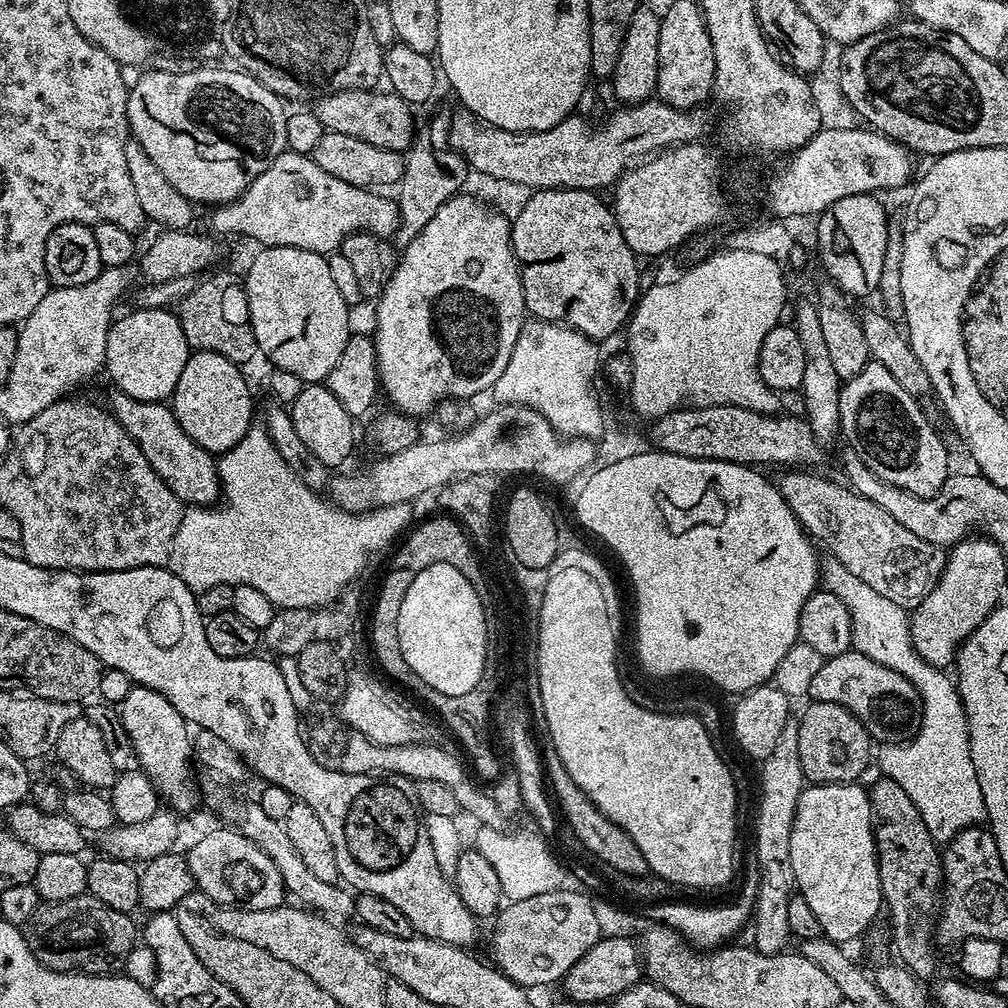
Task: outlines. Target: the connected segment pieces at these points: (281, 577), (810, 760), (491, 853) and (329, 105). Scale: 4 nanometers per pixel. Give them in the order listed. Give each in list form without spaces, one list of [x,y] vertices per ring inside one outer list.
[[[263,426],[249,428],[242,438],[242,442],[238,442],[229,452],[223,453],[219,457],[218,467],[220,470],[222,503],[219,506],[189,507],[185,511],[182,522],[174,534],[174,542],[168,555],[167,567],[175,576],[182,578],[182,582],[186,582],[186,586],[197,594],[210,586],[218,586],[219,584],[230,584],[233,586],[245,584],[246,586],[254,586],[254,590],[262,590],[262,594],[266,594],[266,598],[270,598],[270,602],[276,605],[277,609],[290,607],[326,608],[334,605],[344,595],[346,589],[351,585],[348,583],[367,566],[368,559],[375,552],[382,551],[396,536],[396,532],[392,528],[376,528],[375,515],[346,512],[341,508],[333,506],[327,499],[324,499],[325,501],[319,500],[316,497],[319,495],[313,489],[305,486],[294,474],[294,470],[290,470],[290,466],[286,466],[286,462],[282,460],[282,454],[278,454],[278,450],[270,438],[268,429]]]
[[[812,702],[808,704],[809,708],[801,714],[800,720],[796,724],[796,729],[798,730],[798,758],[802,762],[802,770],[804,771],[805,781],[811,782],[813,784],[846,784],[849,782],[856,782],[861,779],[860,775],[867,770],[868,767],[873,767],[874,764],[874,748],[872,752],[872,746],[874,746],[874,739],[870,733],[868,733],[867,726],[855,716],[854,713],[848,708],[843,708],[841,705],[836,705],[834,702]]]
[[[488,824],[482,826],[476,836],[475,849],[482,854],[490,866],[497,870],[498,880],[507,901],[522,901],[537,894],[557,891],[563,884],[564,872],[552,854],[547,839],[539,833],[514,832],[508,834]]]
[[[348,88],[346,91],[325,93],[313,105],[312,111],[325,131],[347,134],[378,146],[379,149],[405,153],[412,145],[414,138],[414,112],[399,95],[385,90]]]

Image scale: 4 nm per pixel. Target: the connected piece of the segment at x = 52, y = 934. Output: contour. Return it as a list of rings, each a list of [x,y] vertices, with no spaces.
[[[90,895],[42,902],[22,926],[28,948],[55,972],[87,972],[90,976],[108,974],[138,944],[138,924],[126,912],[119,912]]]

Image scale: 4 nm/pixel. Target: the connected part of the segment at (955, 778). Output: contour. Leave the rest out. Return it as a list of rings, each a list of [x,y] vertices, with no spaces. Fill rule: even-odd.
[[[829,559],[827,563],[822,568],[822,584],[827,591],[833,592],[842,602],[846,602],[846,610],[850,610],[852,648],[864,654],[866,658],[873,659],[874,662],[904,675],[920,692],[923,711],[920,714],[919,728],[911,739],[885,743],[881,747],[884,749],[881,752],[879,749],[878,752],[878,768],[880,764],[881,770],[884,771],[881,773],[887,779],[898,782],[898,786],[902,786],[902,790],[910,794],[910,802],[918,806],[918,814],[922,814],[922,822],[926,822],[926,830],[930,830],[935,840],[938,842],[953,840],[962,830],[979,825],[986,816],[982,786],[978,786],[974,762],[970,762],[968,719],[964,713],[964,703],[960,700],[960,692],[955,686],[953,677],[947,671],[930,666],[918,654],[918,650],[914,650],[908,625],[910,616],[906,609],[898,606],[898,602],[890,602],[890,598],[878,594],[878,590],[866,586],[862,578],[850,574],[850,570],[846,570],[846,566],[842,566],[838,561]]]

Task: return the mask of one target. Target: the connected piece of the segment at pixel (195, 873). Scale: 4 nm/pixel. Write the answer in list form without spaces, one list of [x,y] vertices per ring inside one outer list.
[[[219,826],[213,832],[208,832],[192,849],[186,852],[189,872],[195,880],[195,887],[205,892],[209,898],[219,904],[225,904],[228,908],[245,908],[246,910],[274,910],[283,908],[286,904],[286,893],[282,874],[278,872],[278,866],[262,850],[250,842],[243,834],[231,826]]]

